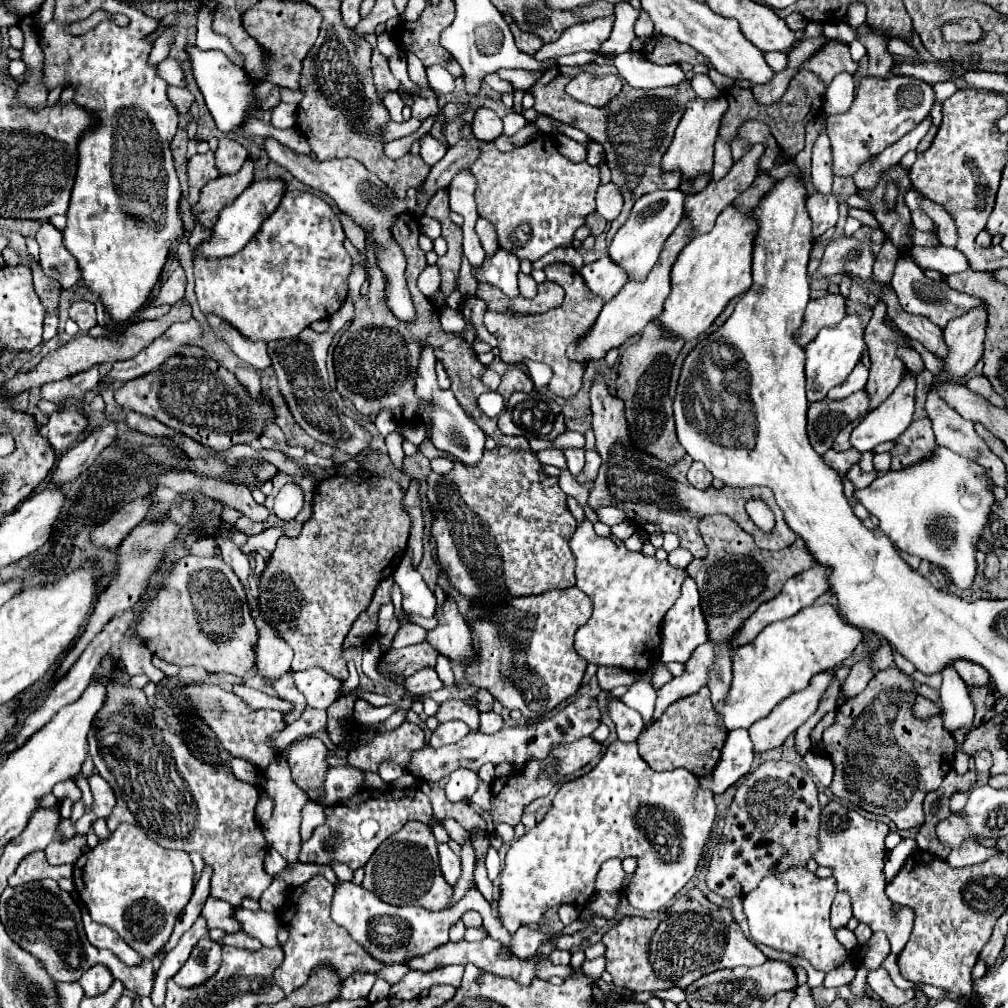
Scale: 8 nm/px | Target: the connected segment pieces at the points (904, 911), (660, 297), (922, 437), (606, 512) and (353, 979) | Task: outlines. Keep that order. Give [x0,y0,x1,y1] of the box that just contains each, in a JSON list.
[[815,800,913,954],[567,216,693,360],[889,418,937,470],[596,506,627,527],[339,972,377,1000]]

